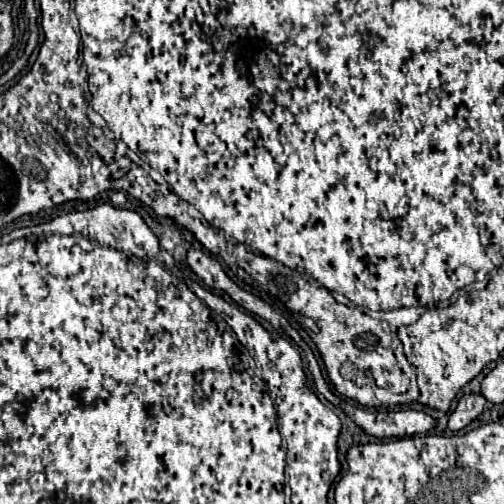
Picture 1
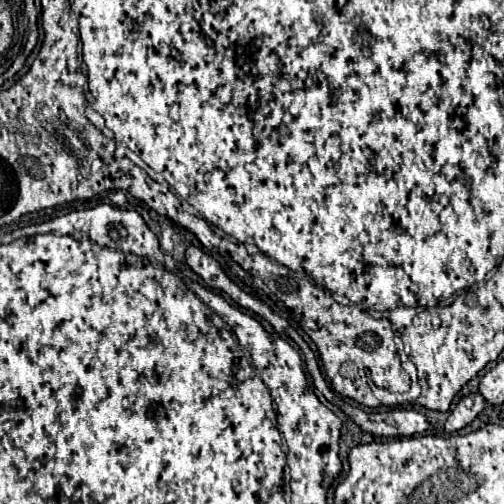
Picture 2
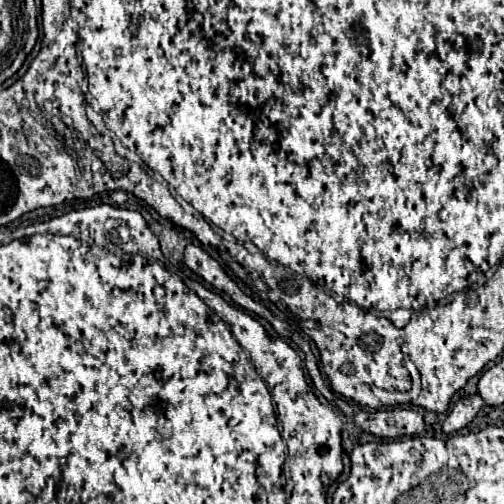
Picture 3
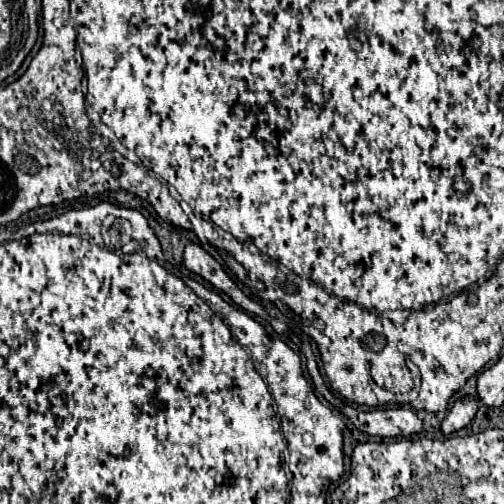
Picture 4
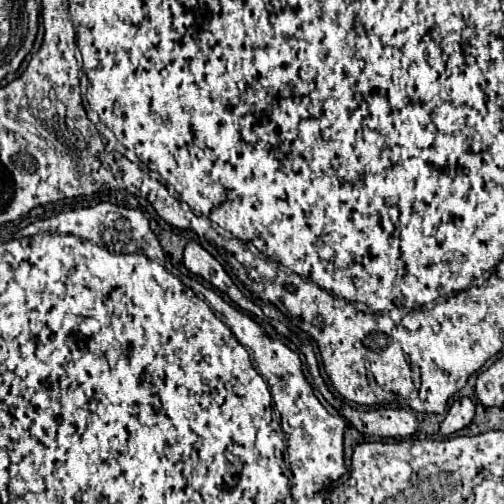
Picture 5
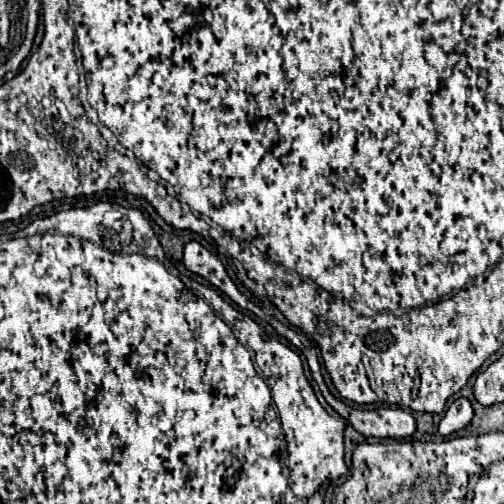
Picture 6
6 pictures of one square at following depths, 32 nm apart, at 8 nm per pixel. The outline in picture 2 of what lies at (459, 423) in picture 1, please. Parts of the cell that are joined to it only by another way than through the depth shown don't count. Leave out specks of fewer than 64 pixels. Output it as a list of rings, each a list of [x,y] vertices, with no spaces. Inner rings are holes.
[[[480,394],[462,396],[446,420],[446,426],[444,426],[446,432],[456,432],[456,430],[462,430],[464,426],[468,426],[484,410],[484,404],[486,404],[486,400]]]

